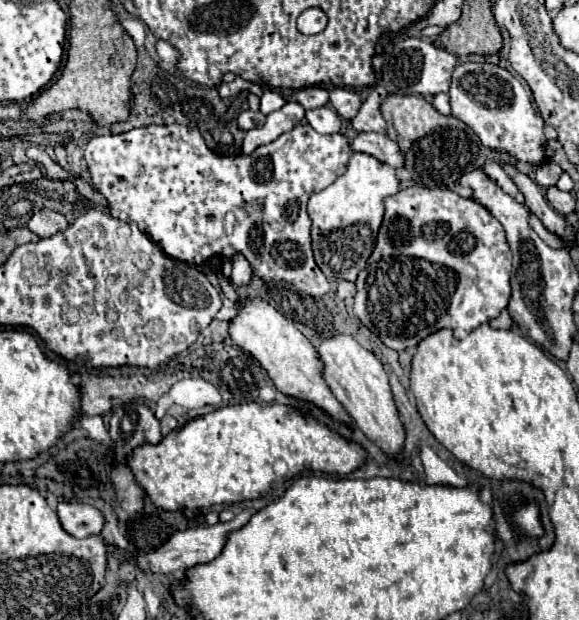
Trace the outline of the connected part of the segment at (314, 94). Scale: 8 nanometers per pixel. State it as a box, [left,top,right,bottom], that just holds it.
[292,88,328,110]

